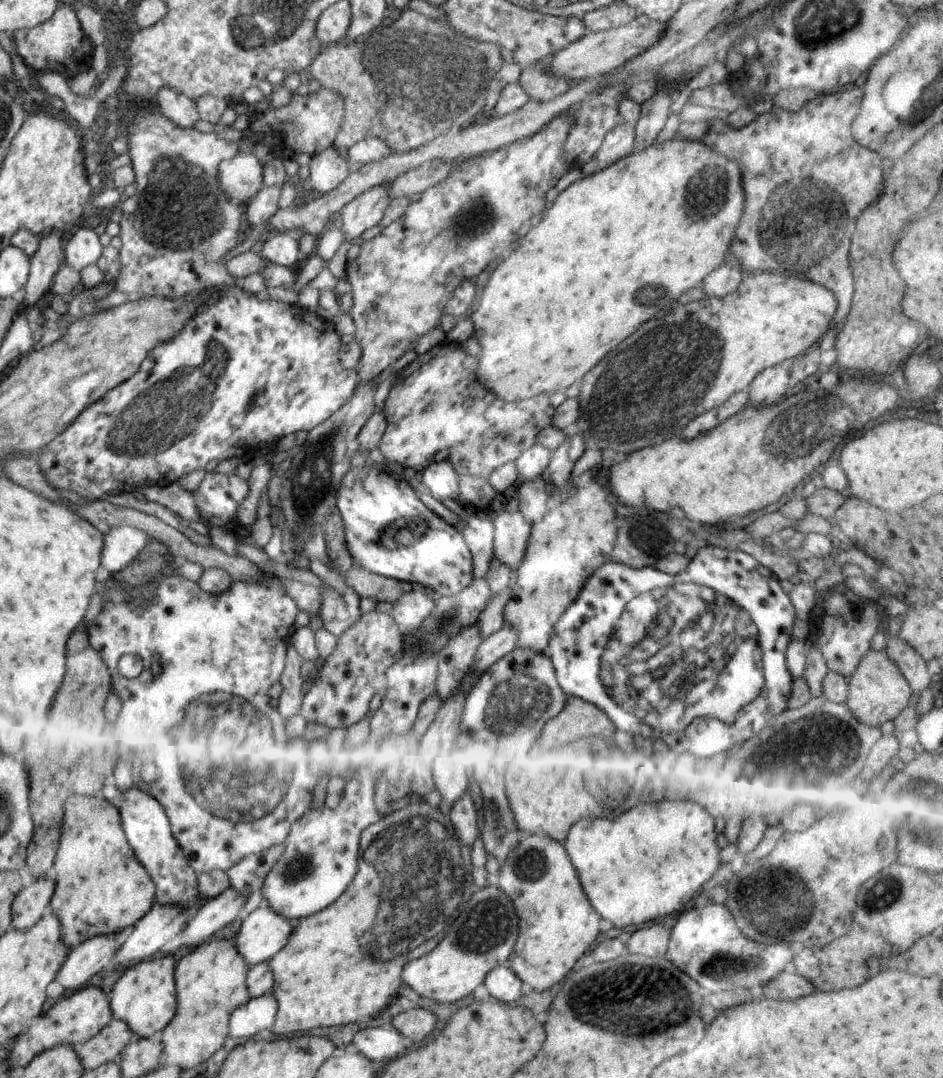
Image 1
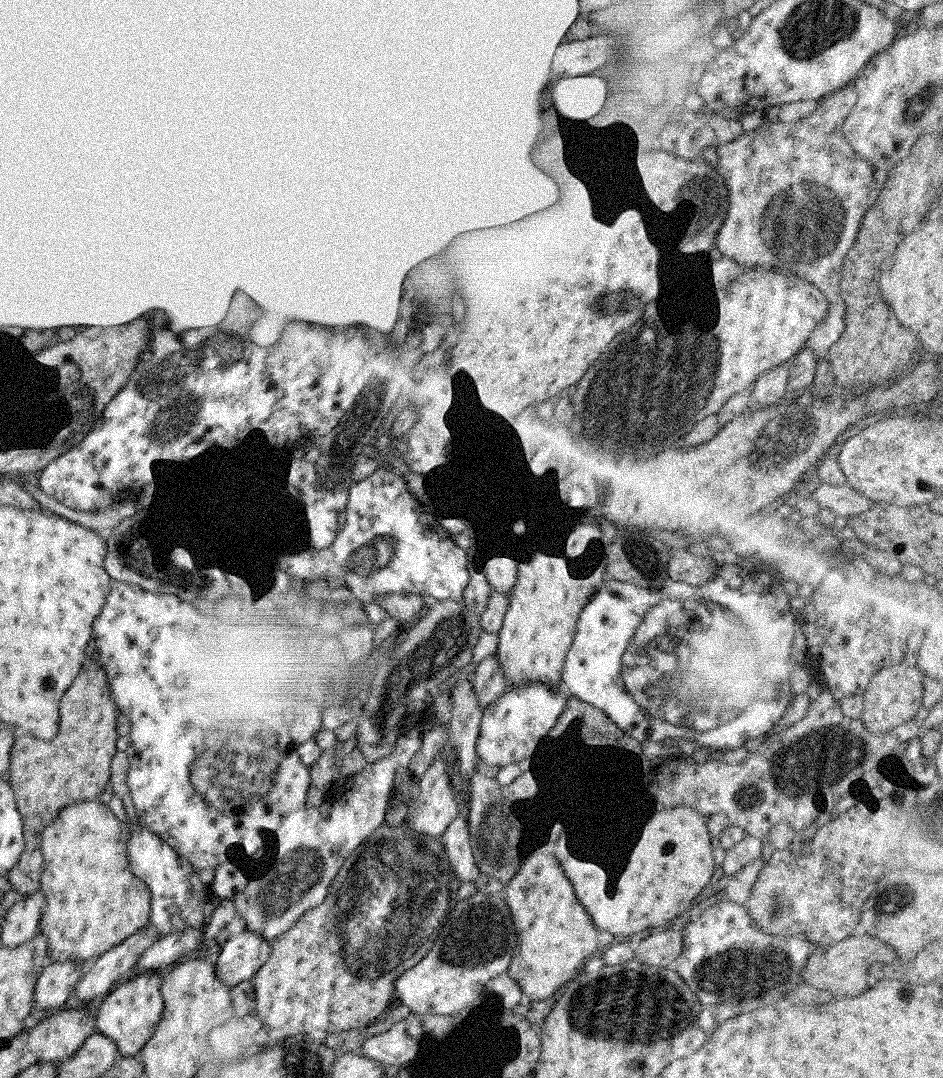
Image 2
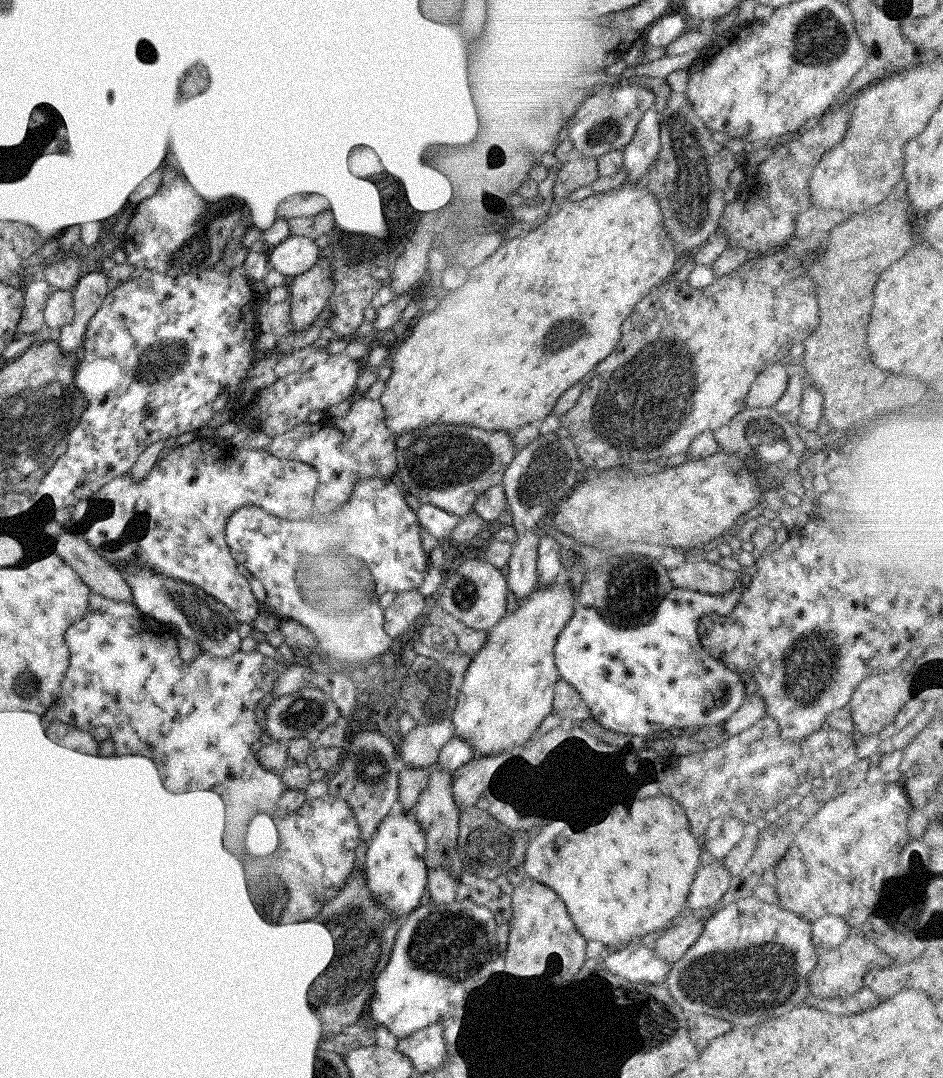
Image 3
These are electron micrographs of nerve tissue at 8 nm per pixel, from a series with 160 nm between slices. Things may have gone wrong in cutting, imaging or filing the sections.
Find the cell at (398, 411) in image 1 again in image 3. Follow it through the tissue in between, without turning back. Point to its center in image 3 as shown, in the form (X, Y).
(448, 467)

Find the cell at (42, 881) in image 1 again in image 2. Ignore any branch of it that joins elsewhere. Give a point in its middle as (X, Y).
(23, 921)

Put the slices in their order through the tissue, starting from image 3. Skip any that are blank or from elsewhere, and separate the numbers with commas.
3, 2, 1

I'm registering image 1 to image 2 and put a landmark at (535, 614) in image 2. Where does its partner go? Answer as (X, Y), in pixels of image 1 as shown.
(517, 610)

